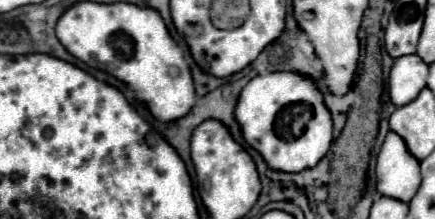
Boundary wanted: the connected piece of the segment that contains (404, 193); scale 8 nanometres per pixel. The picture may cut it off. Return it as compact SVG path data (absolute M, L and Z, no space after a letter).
M389 132L377 156L377 190L383 196L409 202L419 184L419 160L407 150L405 140L397 132Z

